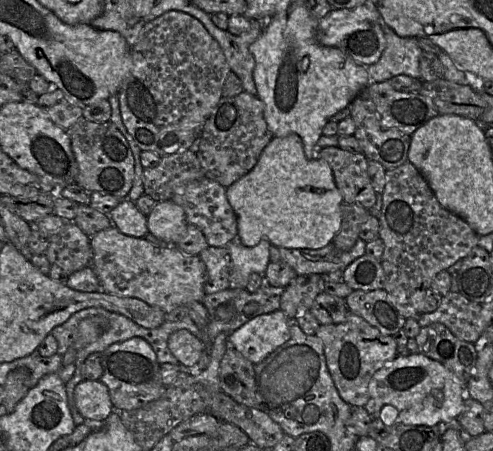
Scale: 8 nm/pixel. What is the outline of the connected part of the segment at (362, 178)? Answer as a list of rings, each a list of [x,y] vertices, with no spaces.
[[[338,146],[324,147],[319,158],[331,167],[335,184],[344,203],[356,204],[369,210],[376,203],[368,176],[368,159],[363,153],[351,153]]]

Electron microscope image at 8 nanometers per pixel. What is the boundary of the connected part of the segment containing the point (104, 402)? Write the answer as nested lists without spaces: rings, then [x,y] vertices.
[[[83,380],[74,390],[75,405],[86,420],[104,422],[114,411],[108,388],[100,380]]]

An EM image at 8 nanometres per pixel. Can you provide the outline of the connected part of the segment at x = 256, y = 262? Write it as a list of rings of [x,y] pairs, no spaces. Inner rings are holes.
[[[238,238],[233,239],[227,246],[229,254],[229,286],[232,289],[245,289],[251,274],[263,277],[270,262],[269,248],[271,243],[262,239],[253,247],[246,247]]]

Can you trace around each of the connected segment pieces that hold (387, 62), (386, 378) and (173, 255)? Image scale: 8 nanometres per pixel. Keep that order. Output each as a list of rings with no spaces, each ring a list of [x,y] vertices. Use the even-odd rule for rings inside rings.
[[[385,23],[382,30],[386,47],[379,60],[366,67],[372,82],[388,81],[399,74],[420,79],[419,59],[423,49],[418,38],[401,37]]]
[[[412,353],[408,356],[397,355],[391,362],[374,373],[368,386],[368,399],[370,401],[373,400],[374,403],[373,419],[385,425],[401,423],[406,425],[435,426],[440,422],[457,421],[463,410],[463,401],[466,396],[465,386],[460,383],[454,373],[440,362],[421,353]],[[386,405],[393,406],[397,411],[393,423],[384,423],[381,420],[381,409]]]
[[[113,225],[90,237],[93,251],[91,267],[99,280],[101,291],[124,298],[135,298],[160,308],[164,313],[192,301],[202,302],[206,269],[198,255],[182,252],[175,245],[154,245],[144,238],[136,238],[121,233]]]

